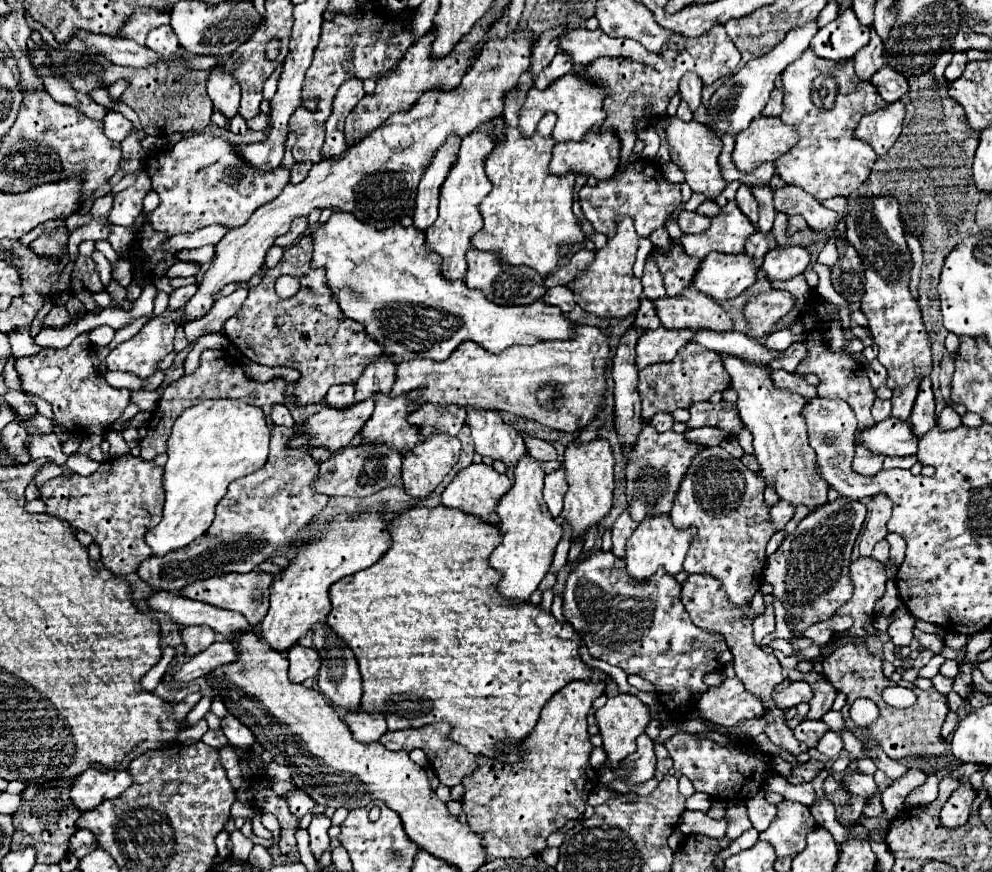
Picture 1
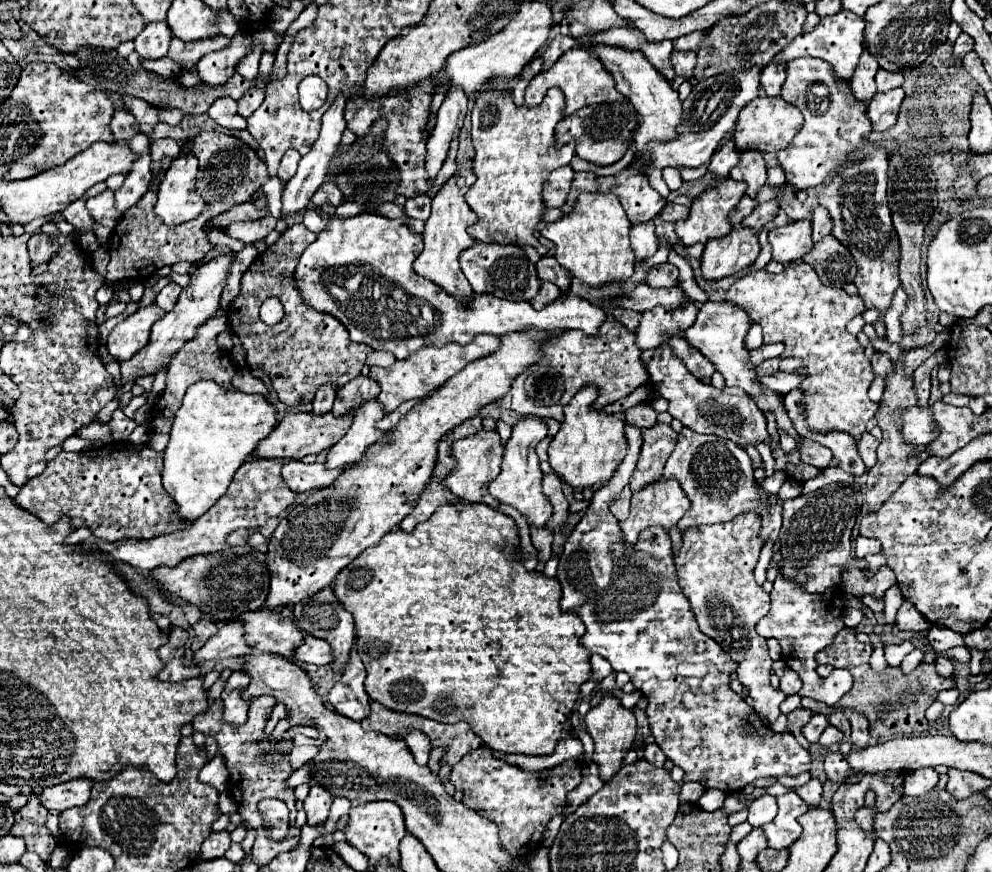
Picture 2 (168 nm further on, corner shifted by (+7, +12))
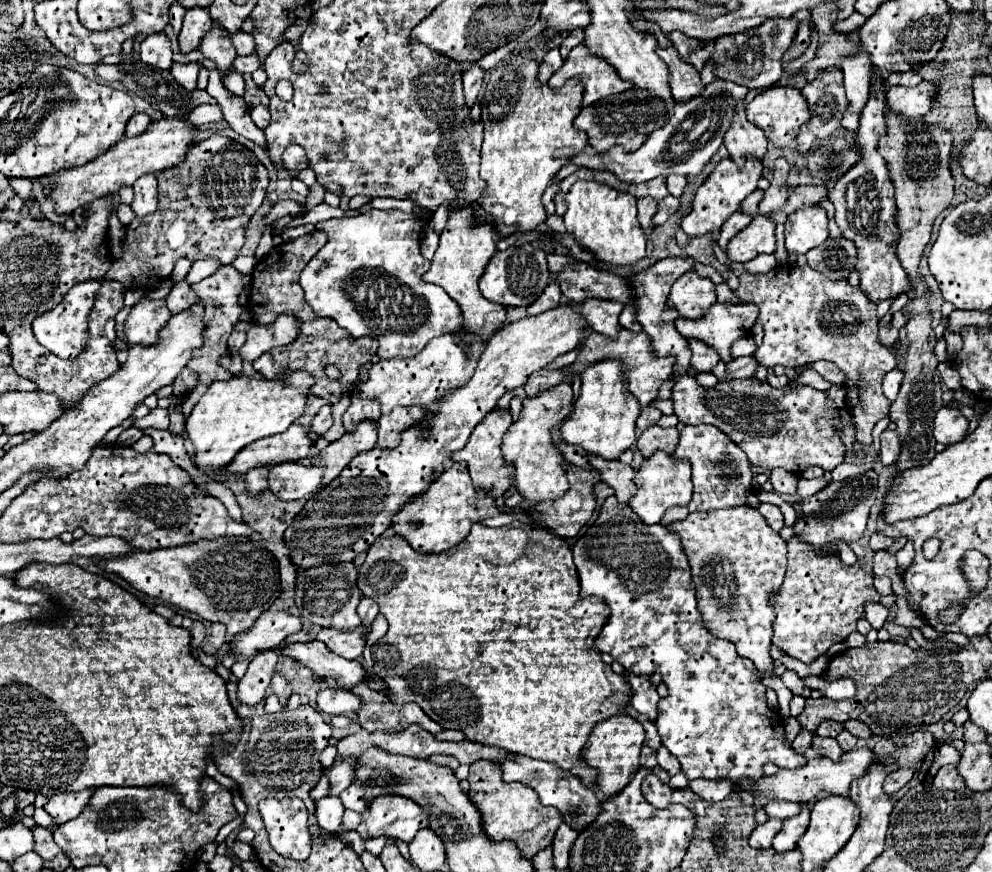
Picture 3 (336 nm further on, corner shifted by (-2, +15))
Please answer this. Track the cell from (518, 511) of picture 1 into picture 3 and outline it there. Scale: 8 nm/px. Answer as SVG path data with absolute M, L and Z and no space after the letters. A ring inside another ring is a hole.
M562 381L560 385L532 397L532 399L524 399L524 407L520 413L520 419L514 421L508 429L508 433L504 435L504 443L502 443L502 451L504 457L514 463L514 485L518 489L518 493L524 499L530 501L544 501L544 499L558 499L560 495L564 495L570 485L566 479L566 471L562 467L562 453L560 449L552 443L550 437L550 427L560 425L572 411L572 383Z

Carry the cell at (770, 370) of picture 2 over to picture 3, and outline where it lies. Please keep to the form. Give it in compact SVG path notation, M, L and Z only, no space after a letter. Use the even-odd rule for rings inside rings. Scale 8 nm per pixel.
M782 265L782 267L776 267L768 273L758 273L758 275L744 271L740 275L740 289L736 291L736 295L742 301L750 301L758 307L756 321L764 329L764 341L756 349L754 357L760 365L764 365L766 369L772 369L774 365L800 367L800 365L806 365L810 361L824 359L824 361L832 361L834 365L838 365L846 373L846 383L844 383L846 385L846 403L854 415L856 439L862 445L870 445L874 425L880 419L888 417L888 409L892 405L882 393L882 379L888 371L896 369L900 363L896 345L884 347L878 339L876 303L868 301L868 297L858 287L852 287L846 279L830 281L828 277L824 277L822 273L814 271L808 265L804 265L804 267Z

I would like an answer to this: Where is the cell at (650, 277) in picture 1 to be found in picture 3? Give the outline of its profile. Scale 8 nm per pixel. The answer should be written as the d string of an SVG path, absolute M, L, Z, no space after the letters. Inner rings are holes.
M644 197L638 201L638 221L644 233L652 231L652 215L656 213L656 201L652 197Z

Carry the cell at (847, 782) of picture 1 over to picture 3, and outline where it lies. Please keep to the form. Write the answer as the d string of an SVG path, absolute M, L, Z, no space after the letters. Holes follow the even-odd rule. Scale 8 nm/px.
M814 735L812 737L812 749L822 755L822 757L828 757L832 761L838 761L842 757L842 749L840 745L834 741L834 739L828 739L828 737L820 737L820 735Z

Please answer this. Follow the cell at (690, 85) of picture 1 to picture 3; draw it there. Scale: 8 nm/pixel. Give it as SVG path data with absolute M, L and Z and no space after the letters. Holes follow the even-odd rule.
M674 31L674 33L670 33L668 37L672 39L672 43L674 43L674 47L678 49L680 55L686 55L686 53L690 53L690 51L694 51L694 49L698 47L698 41L696 41L696 39L686 37L686 35L680 33L680 31Z

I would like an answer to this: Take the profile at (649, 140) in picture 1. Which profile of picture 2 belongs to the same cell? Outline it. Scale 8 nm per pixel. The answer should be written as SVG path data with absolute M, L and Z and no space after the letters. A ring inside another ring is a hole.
M571 48L569 52L565 52L559 62L545 70L545 72L539 72L527 86L525 90L525 104L529 108L535 108L537 104L541 104L545 92L549 88L559 88L563 94L565 94L565 108L563 108L563 116L571 116L573 112L577 112L579 108L583 106L589 106L589 104L601 104L601 102L627 102L627 98L617 92L615 88L615 82L613 82L613 76L605 72L603 64L599 58L591 56L587 50L583 48Z

